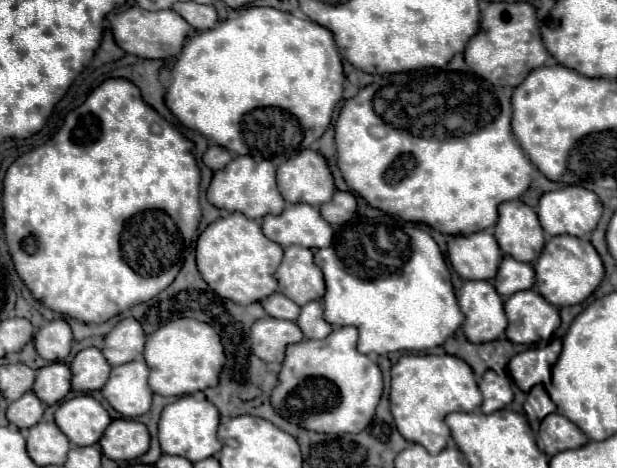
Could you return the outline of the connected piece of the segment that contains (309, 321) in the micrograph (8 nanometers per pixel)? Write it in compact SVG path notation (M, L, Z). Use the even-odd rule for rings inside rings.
M308 302L306 306L302 306L302 312L300 312L296 324L300 326L300 330L304 332L306 338L322 338L332 332L332 326L326 324L326 320L322 316L320 302Z

